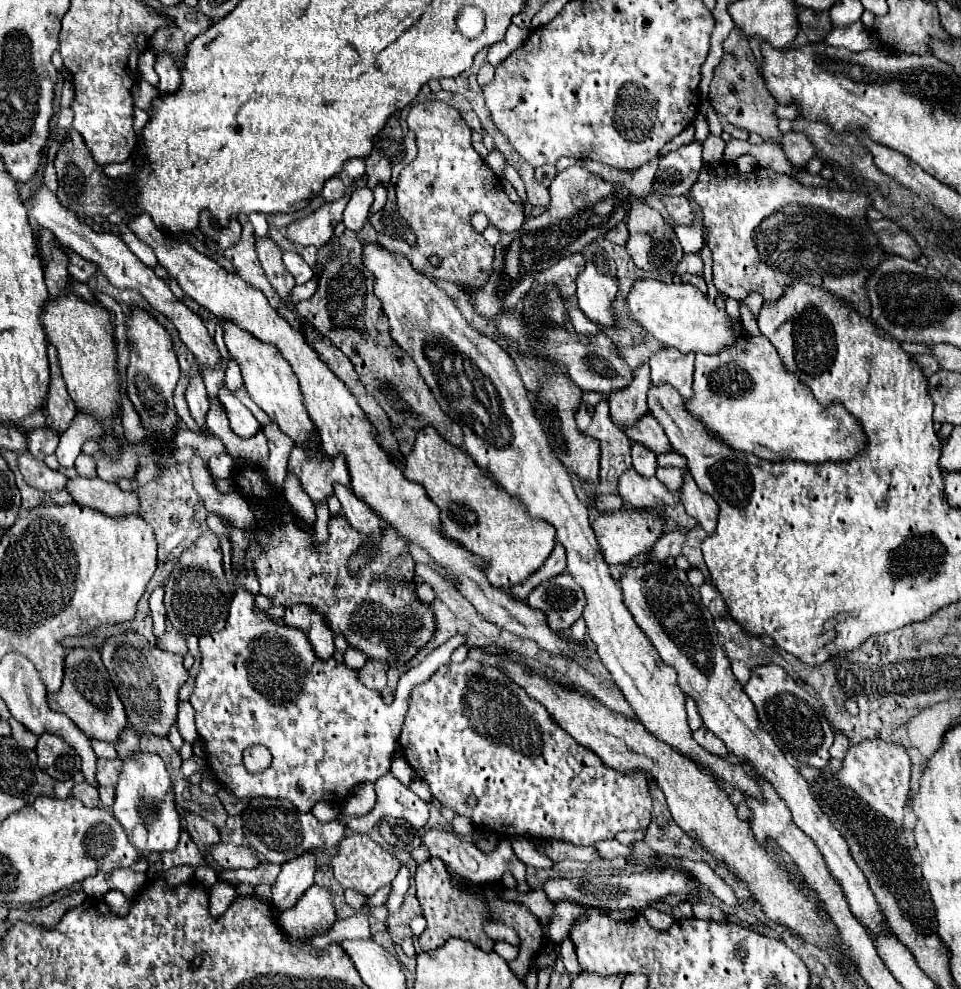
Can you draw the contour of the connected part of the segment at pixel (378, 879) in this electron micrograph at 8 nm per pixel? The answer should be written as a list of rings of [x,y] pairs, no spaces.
[[[351,835],[351,837],[345,837],[339,843],[339,851],[333,857],[333,861],[331,861],[333,877],[341,885],[349,885],[349,887],[357,889],[365,897],[371,897],[379,889],[383,889],[385,885],[389,885],[395,879],[399,867],[401,867],[401,863],[395,859],[395,855],[387,853],[385,849],[381,849],[375,841],[369,839],[369,835]]]

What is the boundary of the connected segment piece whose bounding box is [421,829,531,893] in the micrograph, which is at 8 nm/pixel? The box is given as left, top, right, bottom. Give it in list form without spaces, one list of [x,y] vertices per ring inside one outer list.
[[[429,829],[429,831],[423,831],[421,833],[421,843],[427,847],[431,859],[441,859],[443,865],[445,865],[445,869],[449,873],[461,877],[463,881],[469,881],[473,885],[493,883],[493,881],[499,881],[505,871],[511,871],[513,877],[519,883],[519,891],[521,893],[527,893],[531,889],[527,885],[527,881],[525,881],[525,865],[515,857],[509,841],[501,841],[499,847],[493,853],[483,853],[473,841],[465,841],[465,839],[457,837],[457,835],[447,833],[447,831],[441,831],[441,829]]]

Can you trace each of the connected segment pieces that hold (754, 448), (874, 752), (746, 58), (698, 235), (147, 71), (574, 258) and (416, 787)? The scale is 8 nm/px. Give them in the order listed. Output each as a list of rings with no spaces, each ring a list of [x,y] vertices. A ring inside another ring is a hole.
[[[741,337],[725,351],[695,357],[695,395],[685,409],[735,451],[753,453],[769,461],[847,461],[865,447],[859,423],[841,407],[821,407],[809,387],[789,375],[767,337]]]
[[[881,739],[863,741],[847,751],[847,757],[843,759],[843,771],[837,775],[837,779],[841,783],[847,783],[865,803],[887,815],[893,823],[903,823],[903,809],[909,795],[911,779],[911,761],[903,747],[891,745]]]
[[[733,29],[731,35],[723,43],[721,63],[713,71],[713,81],[709,85],[709,101],[717,115],[723,115],[727,123],[733,127],[745,129],[749,133],[759,133],[765,141],[775,139],[781,141],[781,133],[777,129],[777,117],[773,115],[775,99],[769,95],[765,87],[765,79],[759,75],[759,65],[751,53],[747,39],[741,31]]]
[[[691,201],[691,207],[695,207],[695,225],[691,227],[675,227],[675,235],[683,247],[685,253],[699,253],[703,249],[703,233],[701,233],[701,213],[697,205]]]
[[[147,49],[147,51],[141,53],[137,69],[139,69],[139,73],[141,73],[141,79],[145,79],[145,81],[151,83],[151,85],[157,85],[159,79],[157,79],[157,73],[153,71],[153,63],[155,63],[155,53]]]
[[[581,253],[569,255],[565,259],[561,259],[559,263],[555,263],[553,267],[541,271],[537,275],[537,283],[545,285],[545,283],[555,283],[555,287],[559,289],[559,295],[563,299],[575,299],[575,279],[577,275],[583,271],[585,267],[585,259]]]
[[[413,779],[409,789],[426,802],[429,802],[432,797],[429,786],[422,779]]]

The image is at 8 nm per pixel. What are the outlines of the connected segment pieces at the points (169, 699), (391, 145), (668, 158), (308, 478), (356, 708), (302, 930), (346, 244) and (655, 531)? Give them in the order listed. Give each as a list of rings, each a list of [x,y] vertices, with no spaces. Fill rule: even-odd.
[[[127,633],[123,637],[111,637],[111,639],[105,641],[105,645],[101,649],[101,659],[103,659],[103,665],[109,671],[109,677],[113,679],[113,685],[117,687],[119,699],[125,705],[127,721],[139,733],[139,737],[143,737],[145,733],[153,733],[157,737],[167,737],[169,729],[177,721],[177,703],[179,703],[177,695],[179,695],[179,687],[189,677],[187,671],[183,669],[183,657],[175,655],[175,653],[161,651],[157,647],[151,647],[139,633]]]
[[[391,117],[387,127],[377,135],[371,155],[365,159],[367,165],[367,187],[375,189],[377,183],[389,183],[393,165],[405,157],[403,131],[399,117]]]
[[[693,141],[659,159],[653,191],[659,195],[687,195],[703,167],[701,143]]]
[[[299,447],[291,451],[287,473],[299,477],[301,489],[311,497],[315,505],[327,503],[337,483],[341,483],[343,487],[349,487],[349,471],[341,457],[337,457],[333,463],[329,463],[327,457],[321,463],[307,461],[305,451]]]
[[[237,587],[225,629],[199,639],[203,663],[189,697],[189,703],[197,711],[197,733],[205,743],[211,775],[237,799],[287,799],[305,813],[309,813],[319,801],[339,805],[355,785],[375,783],[389,771],[391,757],[399,749],[399,735],[413,687],[417,687],[417,683],[425,683],[429,675],[449,661],[453,649],[463,643],[465,635],[457,633],[453,639],[433,649],[419,665],[405,671],[393,703],[385,705],[379,691],[371,691],[357,679],[355,669],[337,663],[335,659],[317,659],[317,655],[313,655],[313,647],[309,647],[309,639],[305,639],[305,631],[285,627],[281,619],[271,619],[267,613],[257,609],[253,593],[245,587]],[[253,745],[265,745],[273,755],[271,765],[261,773],[249,773],[243,765],[243,751]]]
[[[313,885],[297,901],[297,905],[279,915],[279,927],[297,939],[313,939],[327,935],[337,921],[333,895],[327,887]]]
[[[347,229],[341,237],[333,237],[331,241],[331,247],[325,245],[319,249],[319,261],[325,263],[325,273],[319,279],[317,291],[311,299],[299,301],[297,311],[353,363],[367,393],[375,397],[391,419],[391,431],[403,455],[413,451],[415,437],[425,425],[433,425],[447,443],[461,447],[461,427],[441,411],[427,383],[421,379],[413,359],[409,359],[409,355],[405,355],[405,351],[401,351],[401,347],[397,347],[389,335],[389,323],[385,319],[385,311],[381,311],[381,301],[373,293],[373,277],[363,263],[363,245],[359,243],[357,235]],[[331,251],[339,253],[335,261],[327,261]]]
[[[623,507],[621,511],[601,513],[593,521],[593,531],[597,535],[597,543],[601,547],[601,555],[603,555],[605,563],[609,567],[615,567],[615,565],[629,563],[637,555],[647,553],[653,547],[653,543],[663,535],[663,523],[657,517],[649,515],[649,513],[643,513],[639,509]]]

